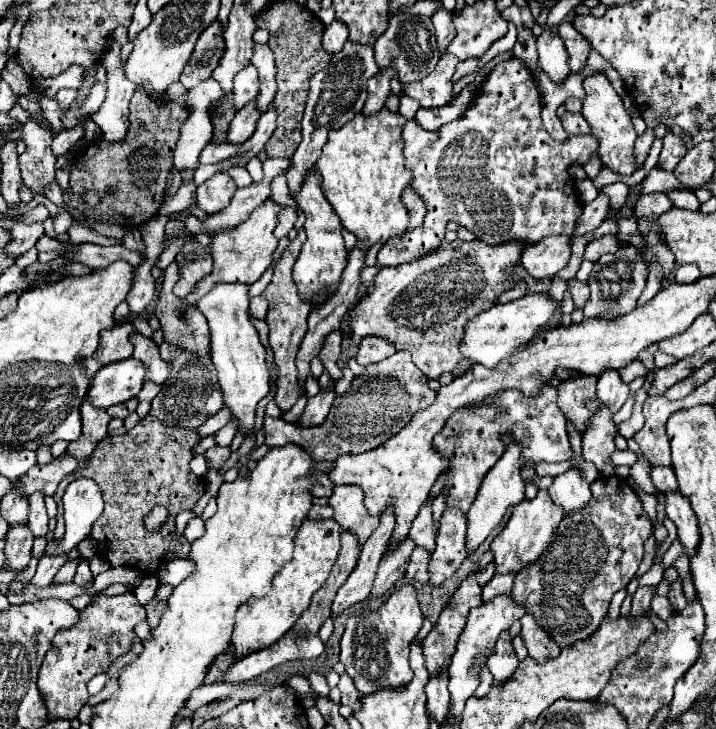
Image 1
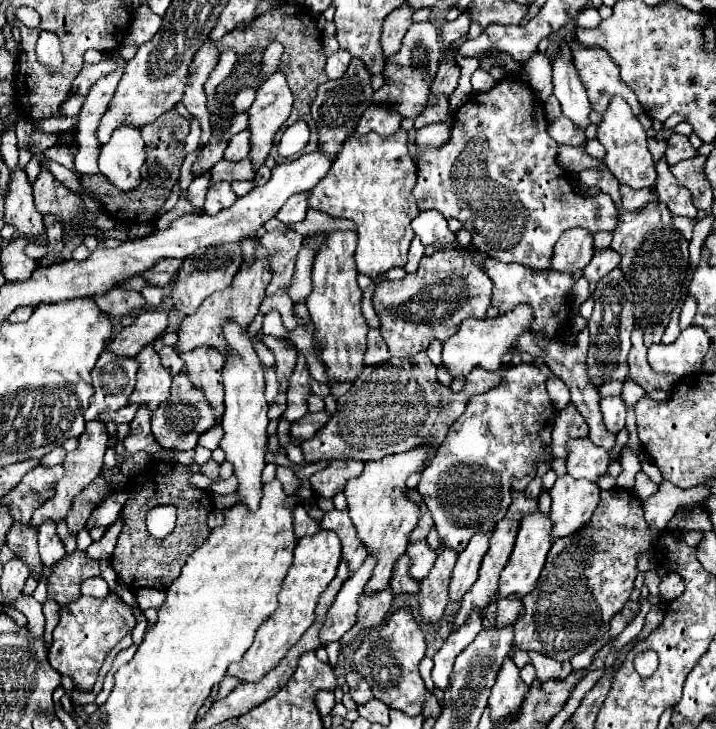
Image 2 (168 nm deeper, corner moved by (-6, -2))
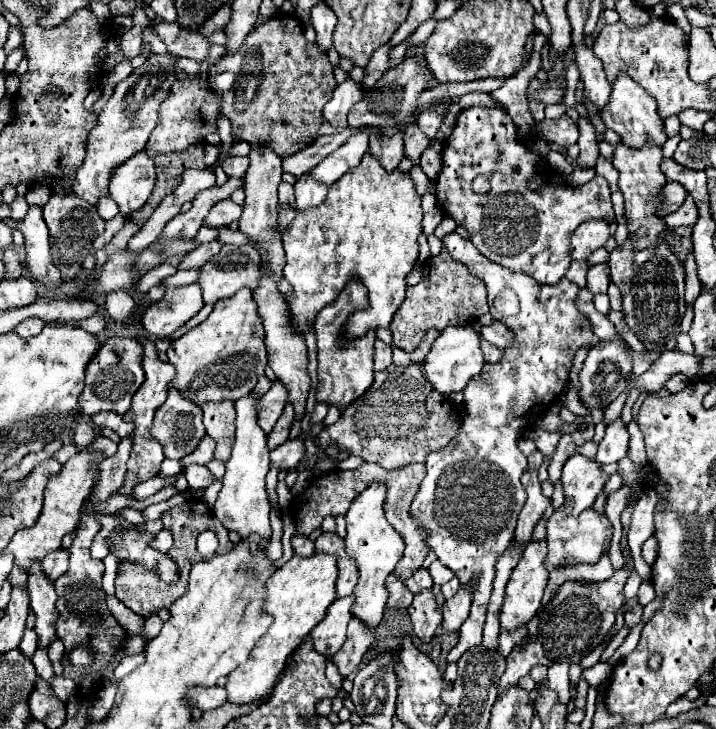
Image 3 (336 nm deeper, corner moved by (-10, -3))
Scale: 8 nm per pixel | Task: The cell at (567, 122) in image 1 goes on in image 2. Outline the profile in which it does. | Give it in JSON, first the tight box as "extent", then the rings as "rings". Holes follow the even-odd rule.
{"extent":[548,115,588,145],"rings":[[[560,115],[556,121],[552,121],[548,125],[548,133],[552,135],[552,139],[556,139],[558,143],[568,143],[568,145],[584,145],[588,139],[584,135],[584,131],[580,127],[576,127],[572,123],[572,119],[566,119],[564,115]]]}

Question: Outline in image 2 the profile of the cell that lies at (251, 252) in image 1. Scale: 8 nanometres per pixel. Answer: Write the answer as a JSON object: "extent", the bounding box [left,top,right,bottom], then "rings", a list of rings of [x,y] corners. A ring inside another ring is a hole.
{"extent":[176,237,272,353],"rings":[[[250,237],[256,245],[256,255],[254,261],[248,263],[244,261],[236,273],[236,277],[232,279],[232,283],[222,289],[216,291],[214,295],[210,295],[208,299],[204,299],[204,303],[198,307],[198,311],[194,315],[188,315],[180,329],[178,329],[178,343],[176,343],[176,351],[192,351],[200,345],[208,345],[214,347],[222,353],[226,353],[226,343],[224,343],[224,335],[222,335],[222,321],[224,319],[236,319],[236,323],[240,323],[242,327],[248,327],[248,323],[254,319],[254,315],[260,309],[260,303],[264,299],[264,289],[272,277],[272,269],[270,269],[270,255],[268,249],[262,247],[260,237]]]}

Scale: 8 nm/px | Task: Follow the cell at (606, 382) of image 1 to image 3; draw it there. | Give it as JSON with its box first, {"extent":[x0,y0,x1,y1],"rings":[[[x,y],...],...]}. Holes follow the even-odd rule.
{"extent":[596,420,628,464],"rings":[[[616,420],[614,424],[610,424],[606,428],[606,434],[602,438],[602,442],[598,444],[598,454],[596,454],[596,462],[598,464],[612,464],[612,462],[620,462],[628,452],[628,432],[626,426],[622,424],[622,420]]]}

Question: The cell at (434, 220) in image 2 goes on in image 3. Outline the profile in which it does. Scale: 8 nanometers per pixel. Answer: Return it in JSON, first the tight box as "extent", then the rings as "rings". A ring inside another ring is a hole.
{"extent":[410,232,600,662],"rings":[[[456,232],[444,236],[442,244],[458,262],[464,262],[468,270],[484,282],[492,318],[504,322],[514,332],[514,342],[508,344],[508,348],[504,348],[502,358],[496,364],[484,364],[480,376],[474,376],[464,388],[464,404],[468,418],[462,422],[462,428],[456,440],[452,440],[452,444],[428,454],[426,478],[410,506],[412,520],[416,522],[418,528],[422,526],[426,532],[424,536],[426,546],[438,556],[438,560],[444,566],[448,566],[458,576],[460,584],[470,586],[474,578],[478,580],[472,592],[470,616],[464,620],[460,628],[458,644],[448,654],[448,662],[456,662],[466,650],[482,642],[482,626],[486,616],[486,604],[492,592],[494,564],[498,556],[510,546],[514,538],[518,514],[526,502],[526,492],[520,484],[520,476],[526,470],[526,456],[518,450],[518,438],[524,434],[526,424],[530,424],[536,416],[544,414],[550,402],[564,390],[578,348],[582,346],[594,348],[600,342],[600,338],[592,332],[590,320],[576,308],[574,300],[580,288],[570,280],[562,278],[558,284],[548,286],[536,282],[532,276],[524,272],[510,272],[500,264],[492,264],[486,256],[482,256],[476,248],[472,248],[470,240],[460,238]]]}

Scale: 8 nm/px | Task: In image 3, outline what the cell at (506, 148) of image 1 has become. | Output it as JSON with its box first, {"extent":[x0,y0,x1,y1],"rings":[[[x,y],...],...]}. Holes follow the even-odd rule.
{"extent":[436,108,614,284],"rings":[[[466,108],[458,114],[452,134],[446,140],[446,148],[442,152],[442,174],[436,180],[436,198],[442,208],[442,212],[450,214],[458,224],[462,224],[468,234],[470,242],[492,262],[506,266],[510,270],[520,270],[538,280],[540,284],[556,284],[566,270],[570,268],[570,236],[572,232],[584,222],[592,218],[604,218],[614,226],[614,210],[612,210],[611,190],[608,182],[602,176],[594,176],[590,184],[584,186],[564,186],[556,184],[550,176],[550,172],[540,170],[546,162],[544,156],[538,156],[530,152],[518,136],[518,130],[510,116],[500,110],[488,110],[488,108]],[[480,174],[490,176],[492,190],[486,196],[474,194],[472,180]],[[540,176],[544,180],[544,188],[538,192],[528,190],[528,182],[532,178]]]}

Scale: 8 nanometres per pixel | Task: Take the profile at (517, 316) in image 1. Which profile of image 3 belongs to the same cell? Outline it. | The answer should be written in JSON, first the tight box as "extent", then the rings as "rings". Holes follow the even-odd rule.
{"extent":[422,326,484,396],"rings":[[[448,326],[446,330],[440,332],[428,356],[424,358],[422,374],[432,384],[432,388],[448,396],[452,392],[462,392],[466,384],[482,370],[482,366],[484,366],[484,354],[480,350],[480,334],[474,332],[472,326]]]}

